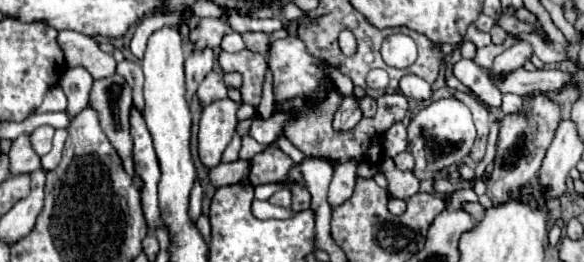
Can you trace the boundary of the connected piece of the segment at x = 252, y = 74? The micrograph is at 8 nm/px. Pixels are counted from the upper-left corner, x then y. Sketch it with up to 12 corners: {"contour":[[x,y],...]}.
{"contour":[[245,49],[219,53],[223,73],[243,75],[243,101],[259,105],[265,57]]}

